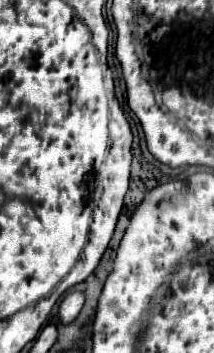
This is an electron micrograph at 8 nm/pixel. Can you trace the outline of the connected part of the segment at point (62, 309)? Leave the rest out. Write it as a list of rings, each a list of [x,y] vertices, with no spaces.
[[[69,292],[61,306],[59,306],[59,322],[61,324],[69,324],[75,320],[75,316],[81,312],[83,308],[83,302],[85,302],[85,294],[83,292]]]

